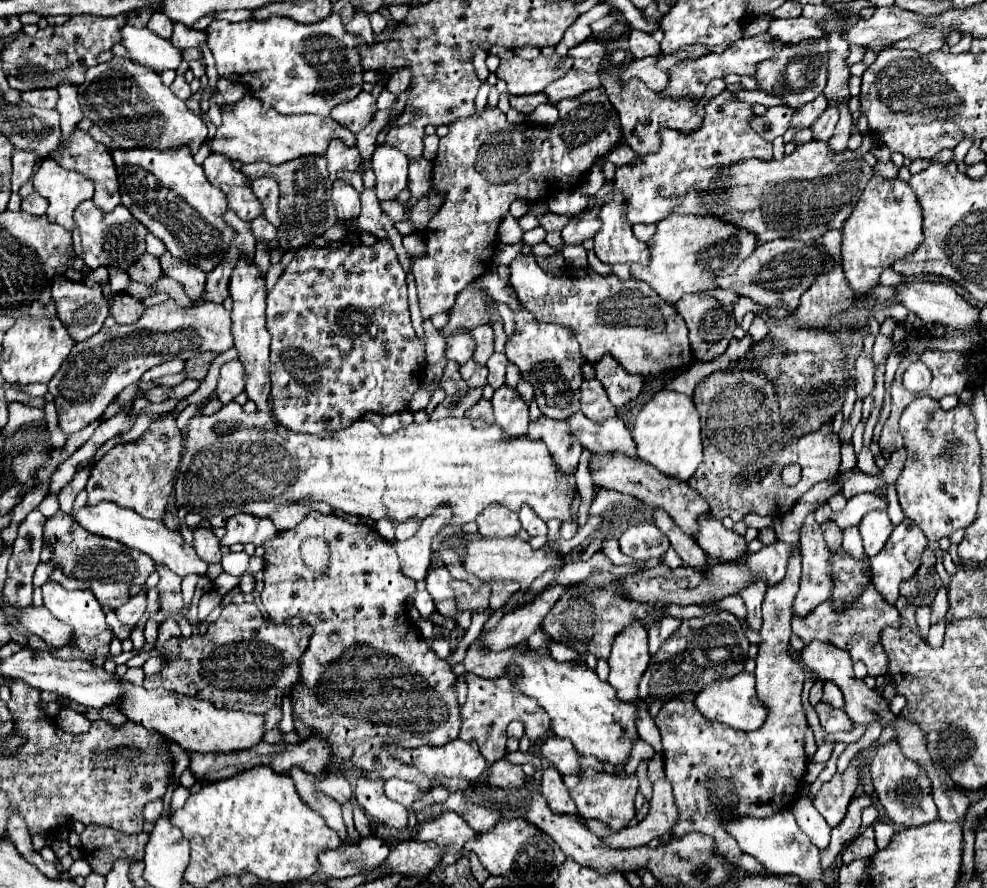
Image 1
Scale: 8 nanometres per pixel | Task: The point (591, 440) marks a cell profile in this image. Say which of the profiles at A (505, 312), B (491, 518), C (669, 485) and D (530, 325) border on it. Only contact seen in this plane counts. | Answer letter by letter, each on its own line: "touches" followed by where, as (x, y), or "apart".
A: apart
B: apart
C: touches (616, 451)
D: touches (572, 415)

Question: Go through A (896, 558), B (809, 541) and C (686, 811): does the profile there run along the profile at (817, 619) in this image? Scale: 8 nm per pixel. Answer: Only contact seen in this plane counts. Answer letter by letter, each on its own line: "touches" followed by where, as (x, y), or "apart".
A: touches (881, 594)
B: touches (812, 609)
C: touches (790, 625)

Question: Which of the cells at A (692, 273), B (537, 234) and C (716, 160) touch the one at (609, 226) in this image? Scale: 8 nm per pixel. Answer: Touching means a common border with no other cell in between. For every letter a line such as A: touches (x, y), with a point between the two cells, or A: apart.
A: touches (648, 258)
B: apart
C: touches (626, 207)

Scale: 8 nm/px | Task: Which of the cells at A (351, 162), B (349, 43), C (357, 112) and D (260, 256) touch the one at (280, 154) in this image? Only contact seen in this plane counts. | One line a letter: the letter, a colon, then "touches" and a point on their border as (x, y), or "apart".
A: touches (341, 139)
B: touches (282, 113)
C: touches (342, 125)
D: apart

